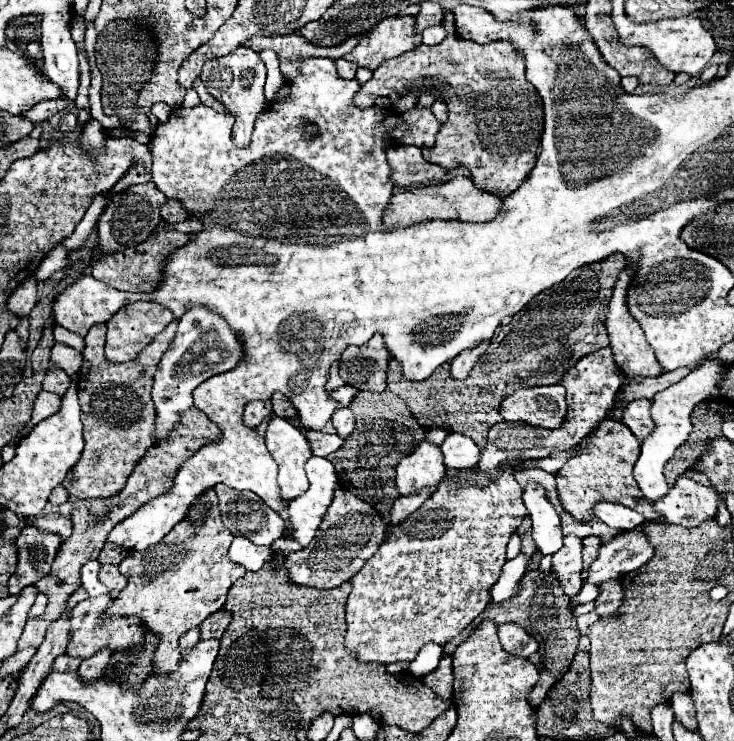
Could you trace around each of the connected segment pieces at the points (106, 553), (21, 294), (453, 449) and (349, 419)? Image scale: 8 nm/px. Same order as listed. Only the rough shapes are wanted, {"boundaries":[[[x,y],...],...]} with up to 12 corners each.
{"boundaries":[[[106,543],[100,551],[102,563],[118,565],[124,553],[122,547]],[[26,279],[10,295],[8,309],[28,317],[36,303],[36,281]],[[448,433],[440,445],[446,469],[476,467],[480,447]],[[338,407],[332,417],[338,435],[348,437],[354,429],[350,407]]]}

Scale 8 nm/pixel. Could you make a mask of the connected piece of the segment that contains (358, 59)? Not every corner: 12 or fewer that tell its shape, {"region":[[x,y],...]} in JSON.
{"region":[[386,17],[344,59],[376,69],[422,43],[414,17]]}

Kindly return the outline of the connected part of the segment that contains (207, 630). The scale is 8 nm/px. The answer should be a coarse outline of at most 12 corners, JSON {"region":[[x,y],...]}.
{"region":[[226,609],[200,623],[200,639],[220,639],[230,623]]}

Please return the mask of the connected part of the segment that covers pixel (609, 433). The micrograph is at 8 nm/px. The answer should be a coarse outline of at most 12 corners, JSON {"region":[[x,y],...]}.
{"region":[[604,419],[588,449],[558,473],[576,519],[596,501],[664,523],[632,477],[640,441]]}

